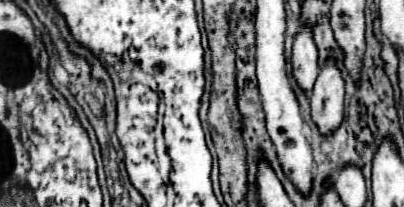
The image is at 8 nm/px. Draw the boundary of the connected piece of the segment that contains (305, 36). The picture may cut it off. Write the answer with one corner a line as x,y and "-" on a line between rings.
303,24
301,32
293,42
293,76
303,90
311,90
319,72
317,64
317,46
313,42
313,30
309,24

